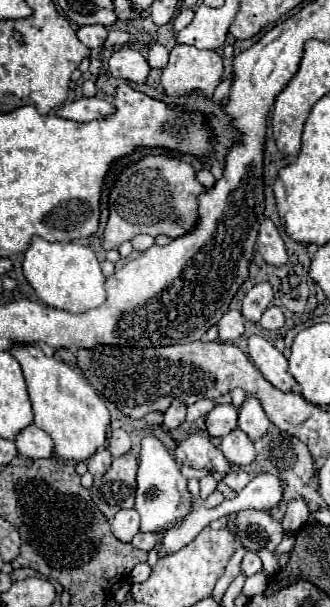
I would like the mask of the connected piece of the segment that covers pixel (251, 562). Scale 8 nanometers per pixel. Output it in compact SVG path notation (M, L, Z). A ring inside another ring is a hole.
M248 551L248 553L244 555L244 559L242 559L242 573L254 575L254 573L260 573L260 571L262 571L262 561L260 561L260 557L258 557L256 553Z

